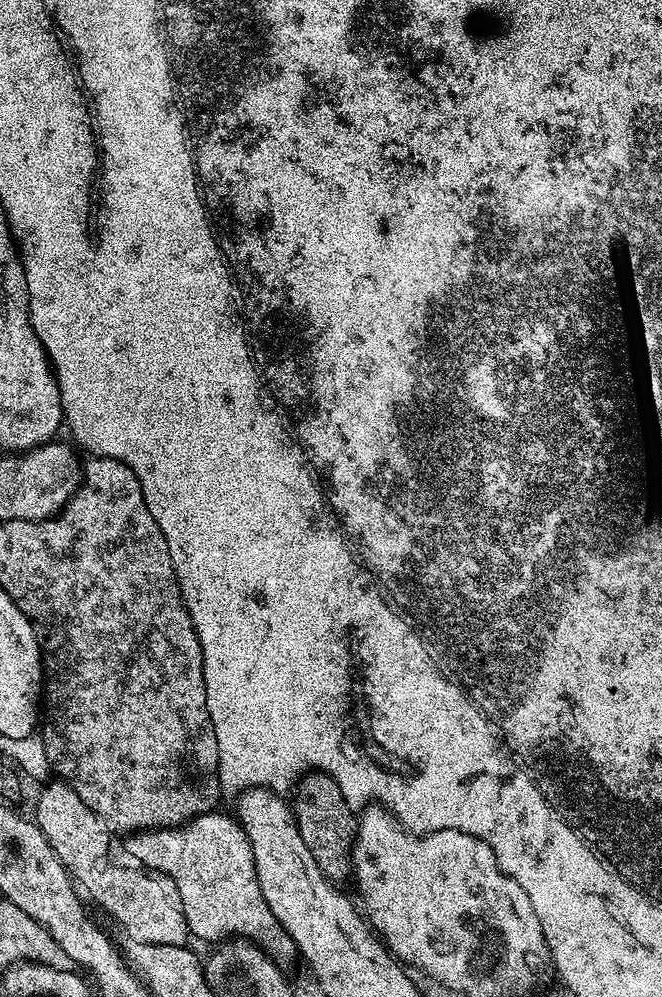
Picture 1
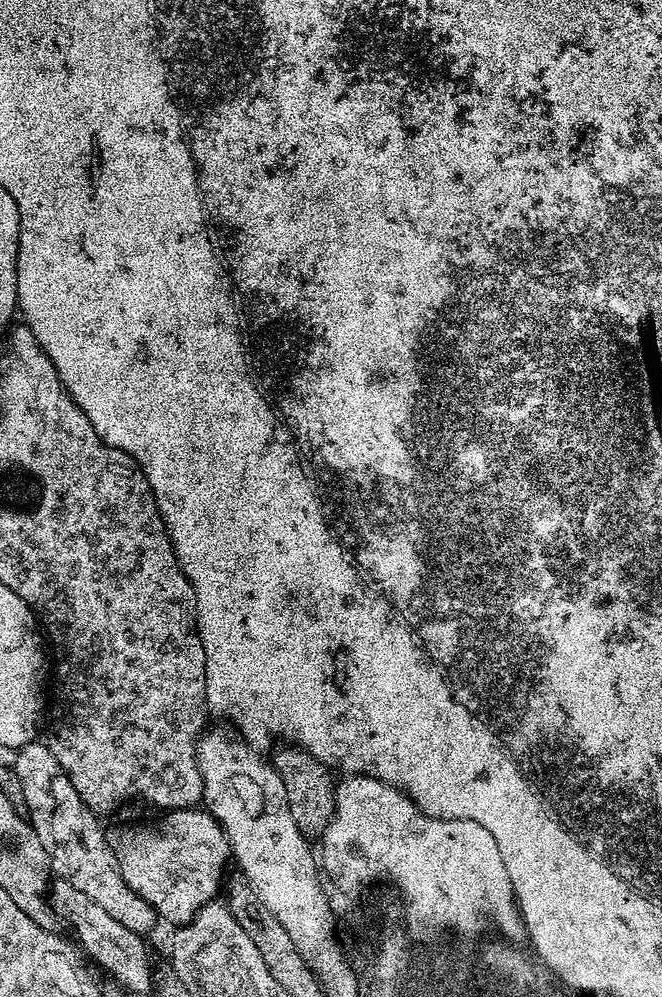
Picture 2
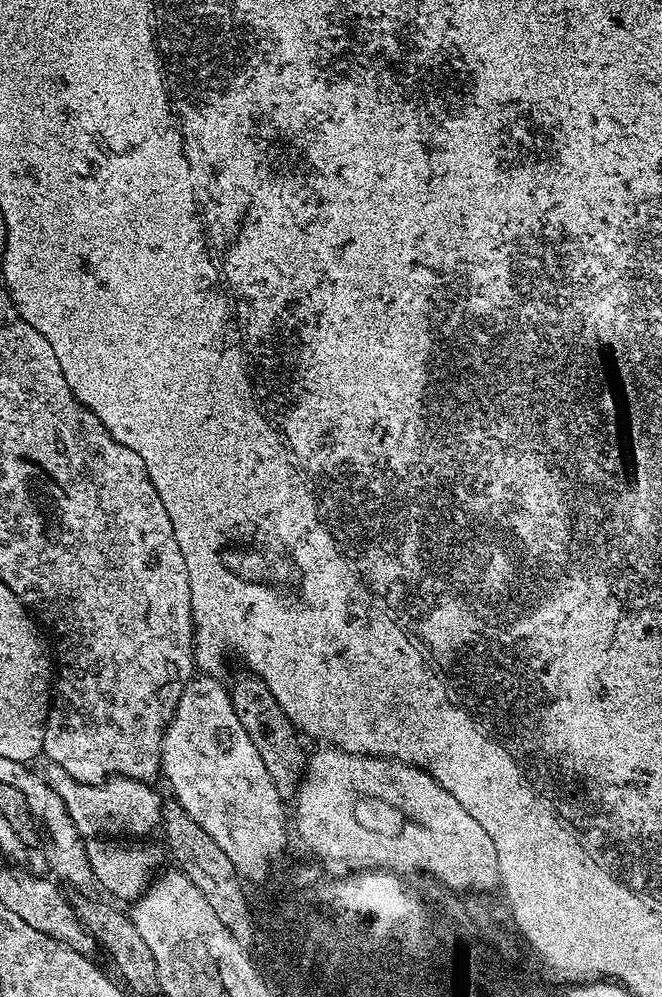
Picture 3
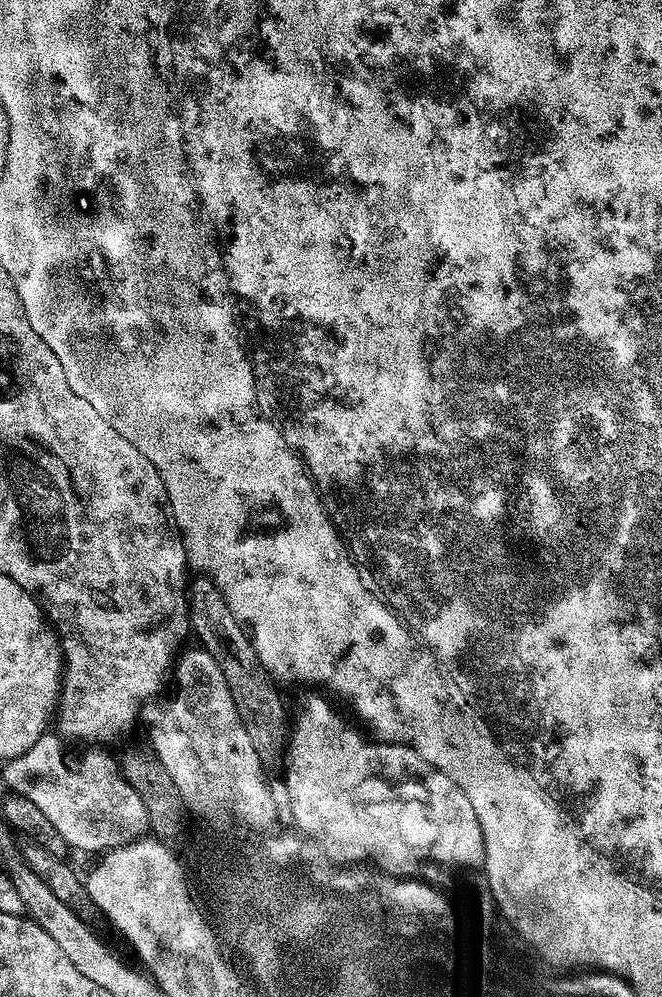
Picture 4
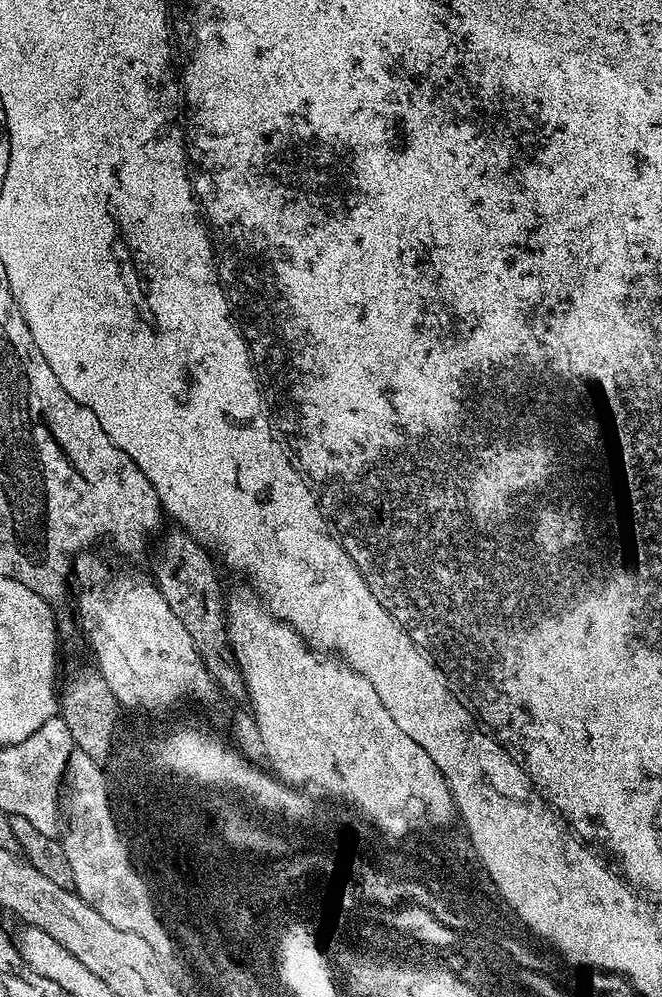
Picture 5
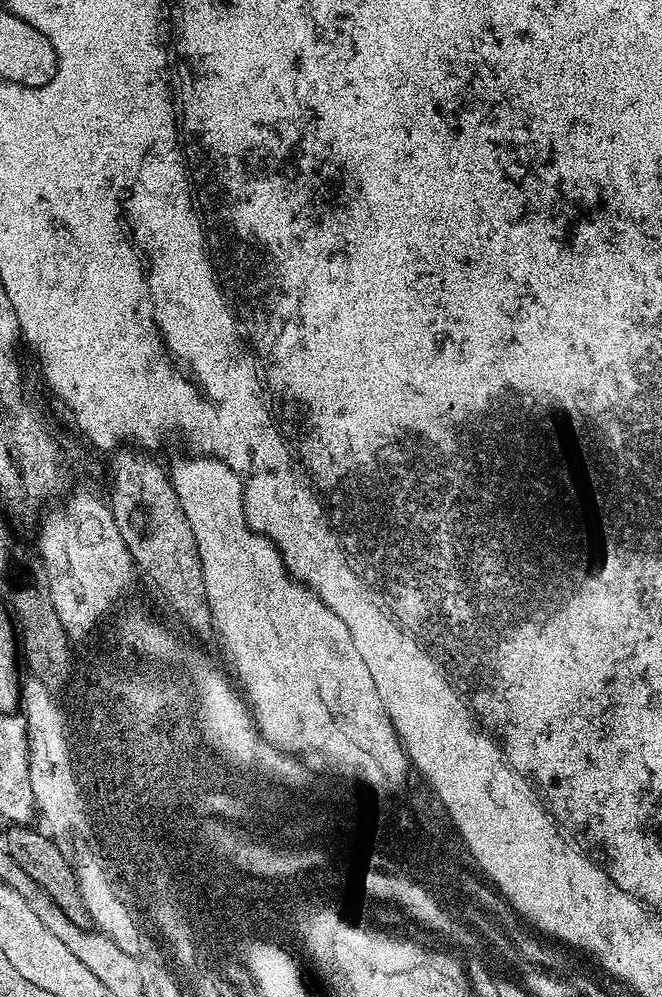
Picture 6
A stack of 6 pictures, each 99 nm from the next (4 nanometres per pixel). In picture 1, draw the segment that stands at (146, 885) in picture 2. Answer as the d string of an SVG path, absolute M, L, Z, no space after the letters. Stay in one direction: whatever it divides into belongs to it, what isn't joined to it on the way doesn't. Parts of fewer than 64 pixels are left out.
M213 810L195 816L179 828L150 828L147 832L133 832L123 843L125 850L137 863L149 870L159 870L173 880L181 898L181 908L188 923L189 933L193 937L197 936L200 940L216 940L215 942L223 941L225 936L243 938L263 948L277 962L297 959L296 943L272 913L258 886L252 844L235 815L223 816L220 810Z

